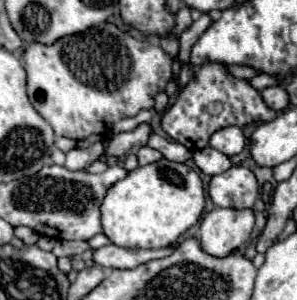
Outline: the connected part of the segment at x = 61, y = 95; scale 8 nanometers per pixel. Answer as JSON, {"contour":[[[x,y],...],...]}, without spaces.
{"contour":[[[103,22],[81,34],[63,36],[53,44],[33,42],[23,54],[27,70],[27,96],[33,108],[53,126],[55,136],[83,140],[91,134],[107,134],[115,122],[135,116],[139,110],[153,110],[153,98],[171,80],[171,58],[161,46],[137,40],[115,24]]]}

